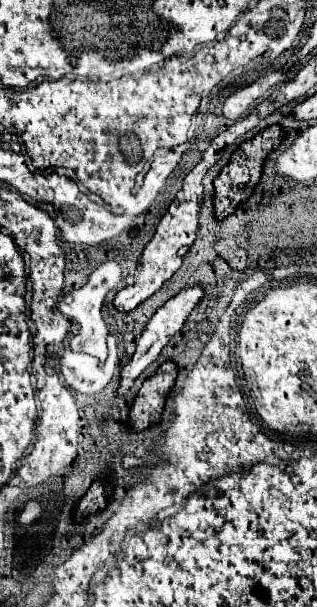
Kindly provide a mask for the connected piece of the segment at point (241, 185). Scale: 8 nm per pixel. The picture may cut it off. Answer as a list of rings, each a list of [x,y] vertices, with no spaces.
[[[275,124],[275,126],[265,128],[263,132],[259,132],[259,134],[253,136],[251,140],[245,140],[245,142],[233,152],[233,156],[229,158],[229,162],[223,166],[223,170],[219,172],[219,176],[213,180],[213,186],[215,186],[213,208],[215,208],[215,218],[217,218],[217,220],[223,220],[223,218],[227,218],[229,214],[233,214],[233,212],[237,210],[237,206],[243,204],[243,202],[251,196],[255,184],[257,184],[259,178],[261,178],[261,170],[263,170],[265,158],[267,158],[273,150],[279,148],[283,136],[285,136],[285,134],[283,134],[281,126]]]

